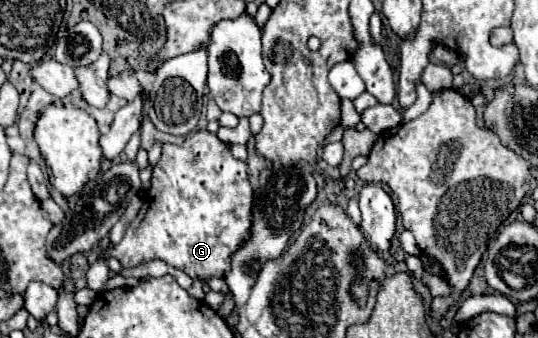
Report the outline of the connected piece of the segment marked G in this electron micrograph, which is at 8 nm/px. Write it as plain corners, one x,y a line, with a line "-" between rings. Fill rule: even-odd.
200,130
182,144
164,144
142,210
126,228
122,242
106,248
104,256
116,258
122,268
160,258
186,272
192,278
188,294
202,300
204,284
214,276
226,276
230,272
230,256
246,244
252,202
254,192
248,182
246,162
234,158
216,134

